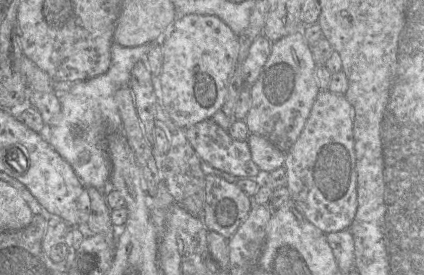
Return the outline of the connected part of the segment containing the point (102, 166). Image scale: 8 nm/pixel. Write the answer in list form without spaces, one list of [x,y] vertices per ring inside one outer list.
[[[113,43],[108,70],[94,78],[78,82],[56,82],[55,93],[61,104],[57,124],[44,126],[40,133],[50,146],[66,160],[84,187],[107,191],[111,176],[111,162],[106,148],[109,132],[120,132],[121,118],[114,99],[115,92],[128,87],[131,71],[138,61],[143,61],[153,44],[123,47]]]

